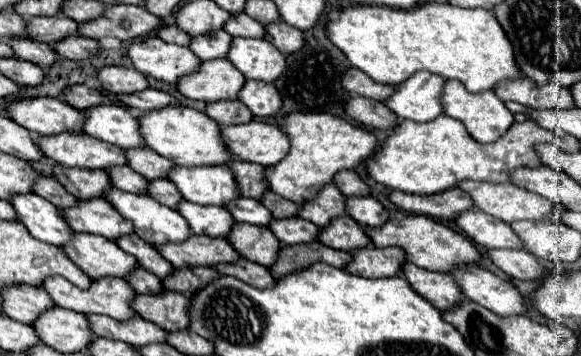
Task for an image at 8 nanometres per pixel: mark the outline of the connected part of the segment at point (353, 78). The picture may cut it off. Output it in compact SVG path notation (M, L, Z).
M349 68L341 80L343 88L347 88L349 92L353 94L359 94L363 98L371 98L371 100L379 100L379 102L385 102L393 92L395 88L393 86L387 86L387 84L379 84L375 80L371 80L365 72L361 72L359 68Z

